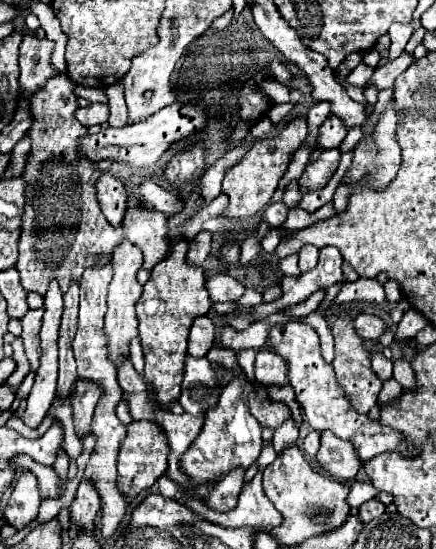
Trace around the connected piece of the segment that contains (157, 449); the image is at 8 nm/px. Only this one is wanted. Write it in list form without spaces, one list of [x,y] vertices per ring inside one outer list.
[[[133,420],[127,426],[127,436],[121,444],[119,450],[119,460],[117,460],[117,484],[123,494],[135,496],[141,490],[153,486],[153,482],[165,474],[167,468],[167,456],[169,456],[169,440],[161,424],[151,422],[151,420]]]

